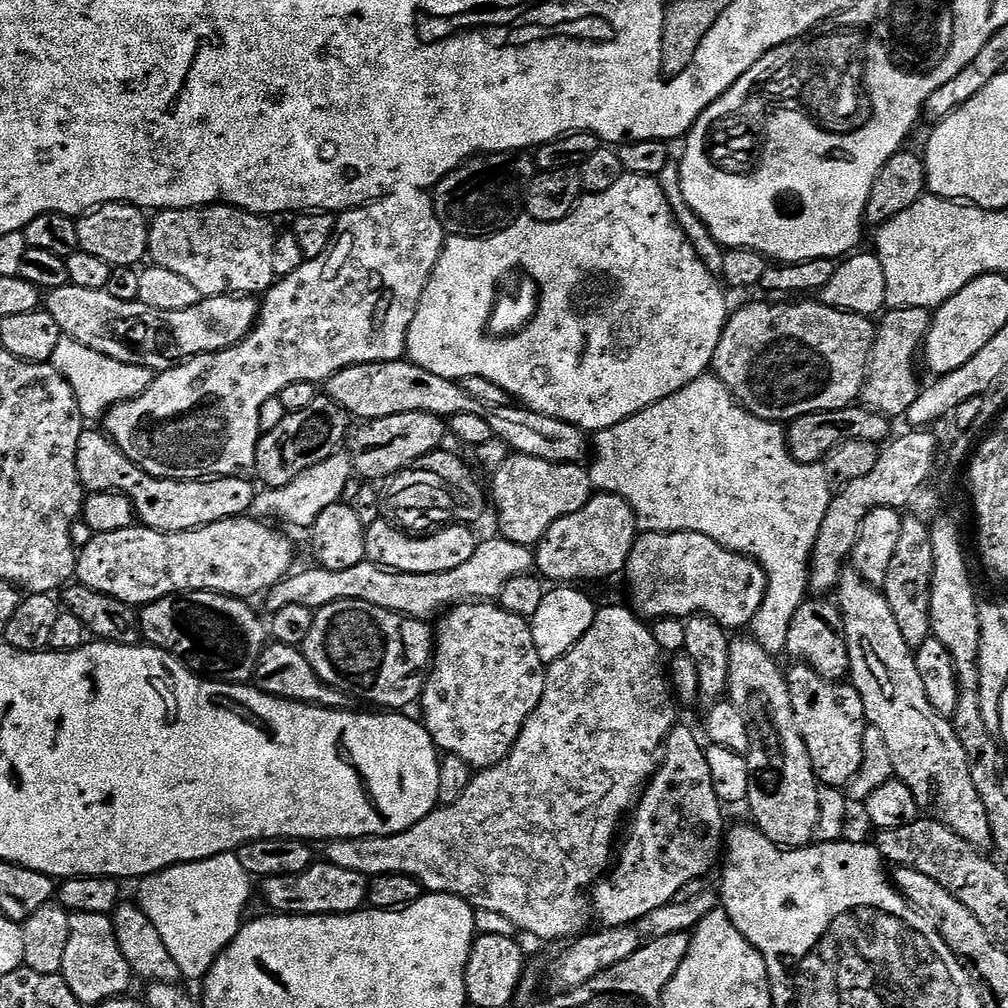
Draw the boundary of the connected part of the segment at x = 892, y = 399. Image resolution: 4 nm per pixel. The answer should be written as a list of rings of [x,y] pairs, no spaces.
[[[893,308],[879,317],[876,341],[868,363],[868,377],[862,393],[863,403],[872,411],[881,412],[889,418],[907,417],[922,387],[922,380],[916,377],[916,364],[918,368],[918,357],[931,325],[932,312],[926,308]]]

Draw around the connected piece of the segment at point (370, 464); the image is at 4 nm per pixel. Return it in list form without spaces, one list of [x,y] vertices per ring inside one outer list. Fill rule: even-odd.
[[[411,412],[410,414],[390,414],[390,418],[378,418],[370,420],[359,425],[360,429],[353,431],[350,436],[350,448],[352,444],[352,452],[350,451],[350,459],[352,461],[352,470],[365,482],[381,482],[387,481],[389,478],[401,472],[403,468],[409,468],[411,464],[418,458],[422,458],[426,454],[437,451],[441,447],[440,444],[446,440],[446,424],[441,417],[430,414],[429,412]]]

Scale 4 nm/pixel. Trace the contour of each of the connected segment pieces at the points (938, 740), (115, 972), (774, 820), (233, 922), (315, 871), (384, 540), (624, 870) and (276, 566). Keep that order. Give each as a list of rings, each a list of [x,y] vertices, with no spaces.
[[[846,570],[840,575],[840,587],[834,593],[834,600],[840,609],[846,646],[850,650],[850,683],[862,698],[865,721],[886,738],[890,759],[894,761],[895,779],[906,782],[920,809],[928,811],[929,808],[932,811],[929,813],[937,822],[954,830],[958,838],[966,838],[966,842],[981,850],[991,849],[990,821],[986,818],[982,798],[978,798],[978,790],[974,790],[966,750],[962,750],[958,734],[954,734],[951,719],[938,714],[938,710],[930,706],[930,698],[926,698],[926,689],[918,674],[914,649],[908,645],[906,638],[902,638],[902,630],[898,630],[898,621],[890,611],[890,602],[886,602],[883,591],[877,585],[867,584],[854,570]]]
[[[71,913],[70,942],[66,942],[66,954],[62,957],[59,975],[63,976],[66,986],[70,986],[81,1006],[103,1006],[106,1001],[127,993],[124,991],[134,983],[134,977],[126,958],[122,958],[122,950],[118,950],[111,915]]]
[[[751,638],[732,640],[730,646],[730,670],[728,671],[727,699],[732,701],[738,710],[742,710],[742,718],[748,723],[750,746],[746,753],[749,770],[749,792],[746,807],[752,811],[751,819],[760,833],[771,844],[791,850],[807,848],[816,840],[816,827],[819,820],[818,790],[820,784],[814,774],[814,766],[810,762],[810,754],[806,750],[806,742],[802,742],[802,734],[798,734],[798,726],[794,722],[794,710],[790,702],[790,690],[785,669],[776,665],[777,657],[771,652],[762,650],[758,642]]]
[[[223,852],[209,860],[195,860],[189,864],[175,864],[173,868],[163,868],[153,876],[143,877],[139,881],[140,897],[138,903],[141,910],[154,922],[158,935],[170,950],[170,958],[174,958],[181,977],[185,981],[203,981],[216,959],[226,950],[226,946],[240,932],[240,925],[245,923],[244,911],[248,908],[248,899],[252,896],[253,877],[242,870],[242,862],[238,862],[235,852]]]
[[[313,862],[302,874],[289,876],[263,877],[264,900],[271,911],[285,916],[341,916],[351,912],[359,912],[368,904],[369,877],[358,874],[358,870],[346,870],[342,866],[334,866],[327,862]]]
[[[382,518],[378,522],[367,525],[366,560],[369,564],[376,564],[379,568],[389,568],[392,572],[406,574],[438,574],[449,572],[462,562],[468,561],[470,554],[474,554],[478,543],[478,536],[472,533],[471,527],[463,524],[449,524],[437,527],[427,534],[409,534],[401,530],[395,523]]]
[[[684,722],[670,730],[656,773],[636,802],[628,841],[621,848],[619,845],[607,875],[590,889],[591,911],[605,928],[635,925],[658,906],[675,900],[686,882],[704,880],[721,859],[726,844],[726,808],[714,792],[706,748],[698,732],[697,736]]]
[[[243,515],[189,532],[159,532],[143,526],[98,532],[85,548],[79,549],[75,579],[90,590],[98,590],[98,594],[110,594],[110,598],[118,598],[118,602],[133,606],[143,606],[185,592],[219,592],[222,596],[252,598],[248,596],[267,593],[294,568],[291,542],[271,526],[262,520],[248,520]]]

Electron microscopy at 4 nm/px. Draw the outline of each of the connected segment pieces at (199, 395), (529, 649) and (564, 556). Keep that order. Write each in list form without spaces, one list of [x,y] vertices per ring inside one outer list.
[[[409,188],[393,195],[385,196],[382,200],[363,205],[359,208],[349,208],[339,213],[336,222],[336,233],[330,246],[318,258],[305,260],[304,265],[294,274],[277,279],[267,292],[263,293],[260,304],[260,314],[255,328],[241,344],[227,348],[221,352],[207,352],[201,356],[194,356],[173,367],[163,369],[153,375],[150,386],[138,398],[116,404],[102,418],[103,431],[116,443],[118,450],[130,458],[130,462],[137,464],[146,474],[157,476],[163,480],[195,481],[197,478],[217,478],[221,476],[247,477],[256,466],[256,443],[262,435],[258,426],[258,414],[262,414],[262,406],[270,402],[270,398],[279,396],[286,386],[294,382],[310,382],[320,386],[338,370],[346,370],[346,366],[355,364],[373,364],[374,362],[394,362],[405,359],[408,350],[408,331],[410,322],[414,322],[414,314],[418,314],[418,302],[422,298],[422,290],[426,290],[426,282],[438,262],[444,249],[446,233],[440,224],[432,196],[423,188]]]
[[[465,602],[458,604],[447,609],[439,617],[438,623],[440,625],[435,625],[434,628],[434,655],[432,658],[432,666],[428,674],[428,681],[424,683],[424,694],[418,701],[419,707],[424,707],[422,723],[428,729],[430,738],[435,742],[437,749],[441,753],[458,754],[458,758],[462,758],[462,762],[466,762],[474,770],[492,768],[498,762],[502,762],[502,758],[506,758],[510,754],[510,750],[514,746],[518,734],[522,734],[522,726],[528,721],[530,714],[534,714],[534,710],[542,698],[546,665],[542,658],[538,656],[538,651],[535,649],[534,637],[531,634],[529,621],[518,614],[510,614],[505,608],[500,607],[499,603]]]
[[[615,494],[593,495],[582,510],[574,510],[574,514],[566,514],[566,518],[558,518],[550,530],[534,548],[534,568],[545,581],[555,582],[560,586],[572,586],[576,580],[604,580],[607,576],[619,577],[628,565],[630,550],[634,546],[638,535],[638,525],[634,510],[620,496]]]

